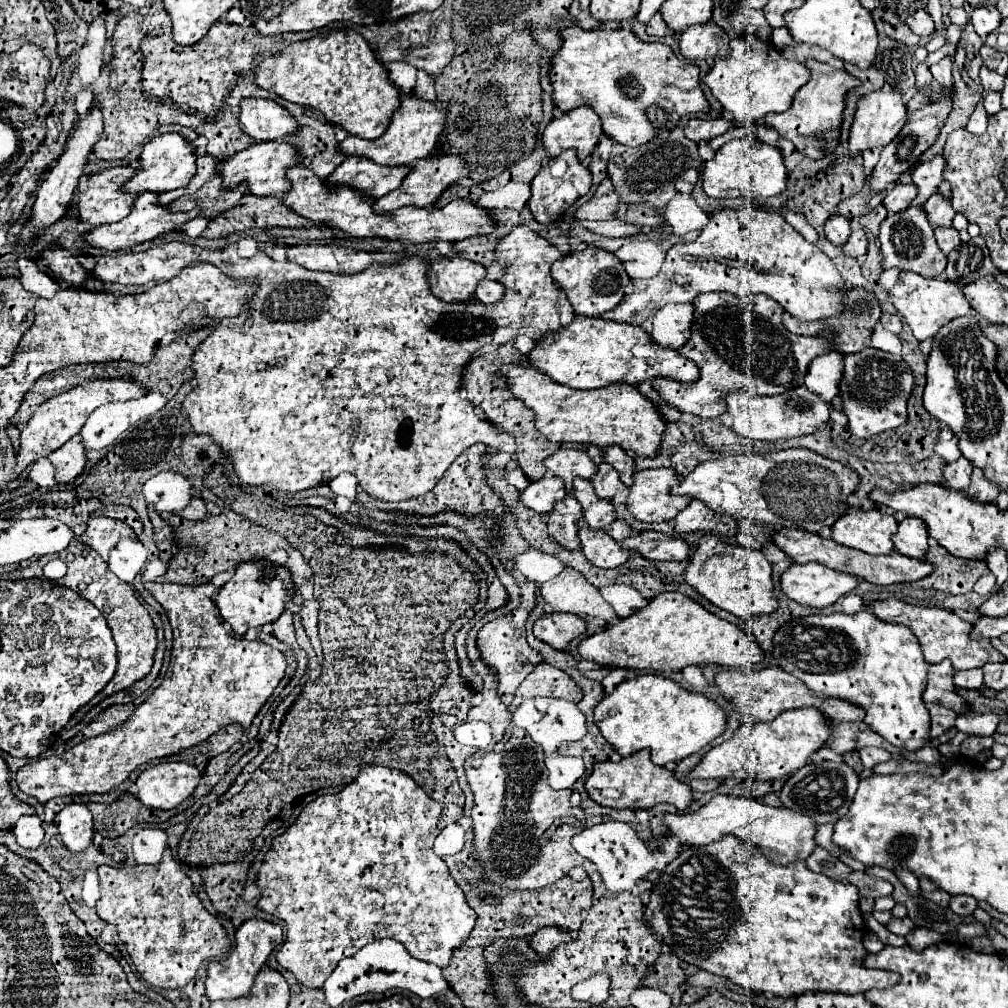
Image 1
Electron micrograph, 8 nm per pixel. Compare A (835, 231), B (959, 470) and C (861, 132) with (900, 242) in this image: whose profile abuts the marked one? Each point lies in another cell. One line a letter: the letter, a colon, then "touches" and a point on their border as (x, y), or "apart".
A: apart
B: apart
C: apart

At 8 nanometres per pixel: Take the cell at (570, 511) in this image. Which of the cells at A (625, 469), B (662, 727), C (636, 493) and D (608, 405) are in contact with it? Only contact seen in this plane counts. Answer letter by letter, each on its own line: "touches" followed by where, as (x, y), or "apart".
A: apart
B: apart
C: apart
D: apart

